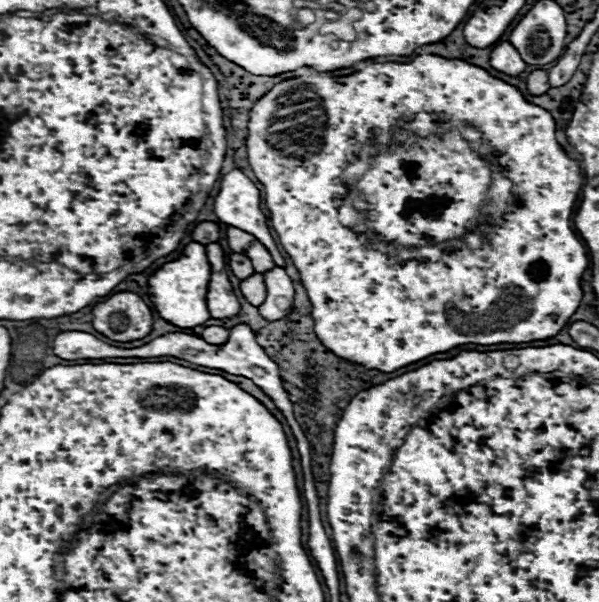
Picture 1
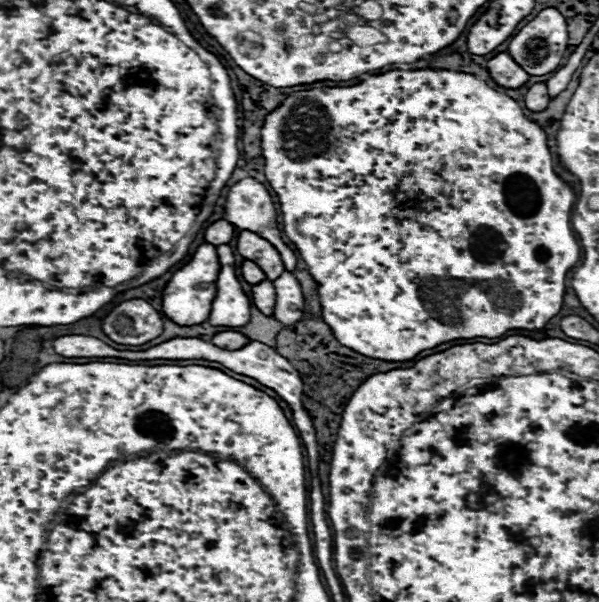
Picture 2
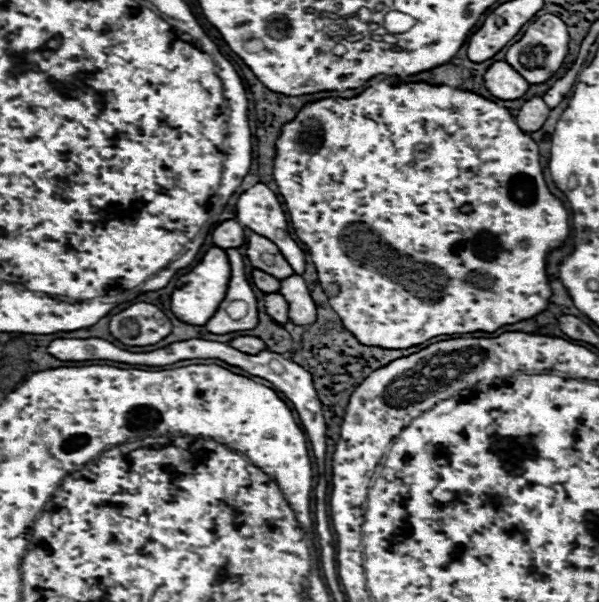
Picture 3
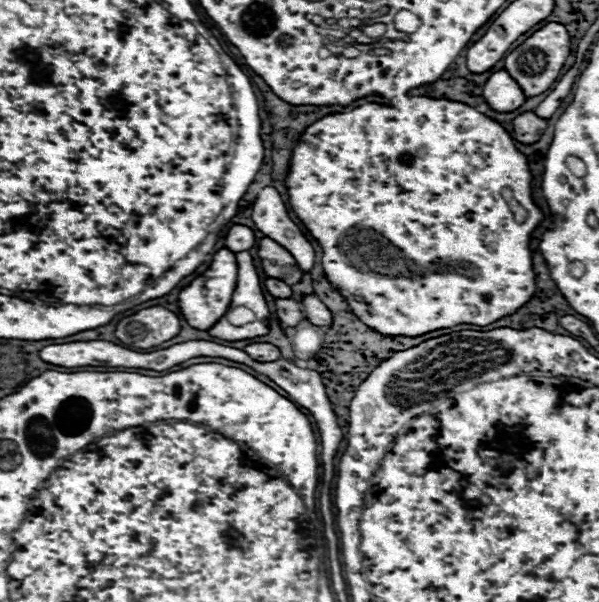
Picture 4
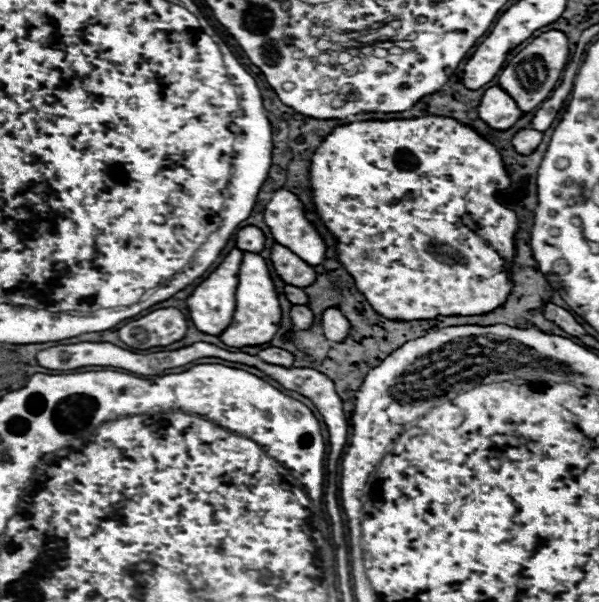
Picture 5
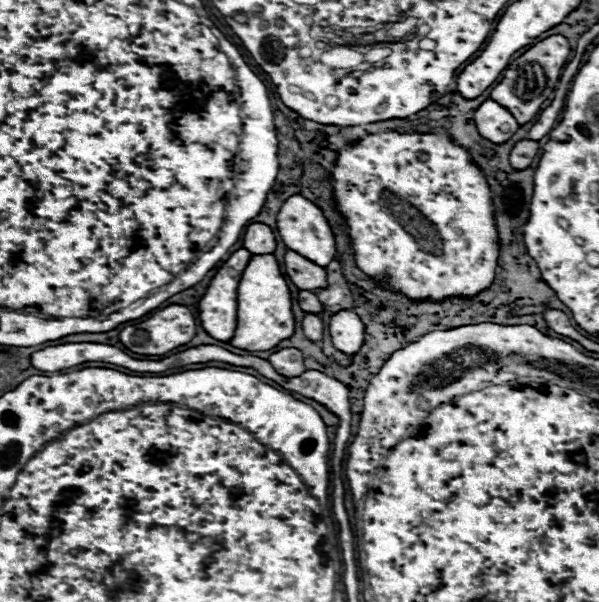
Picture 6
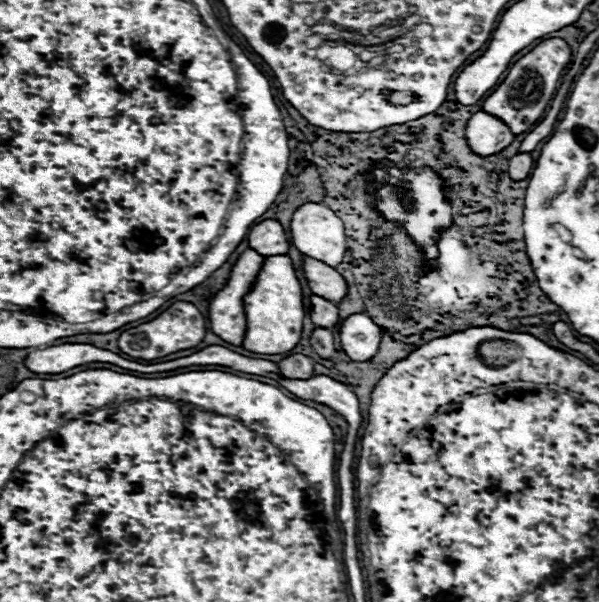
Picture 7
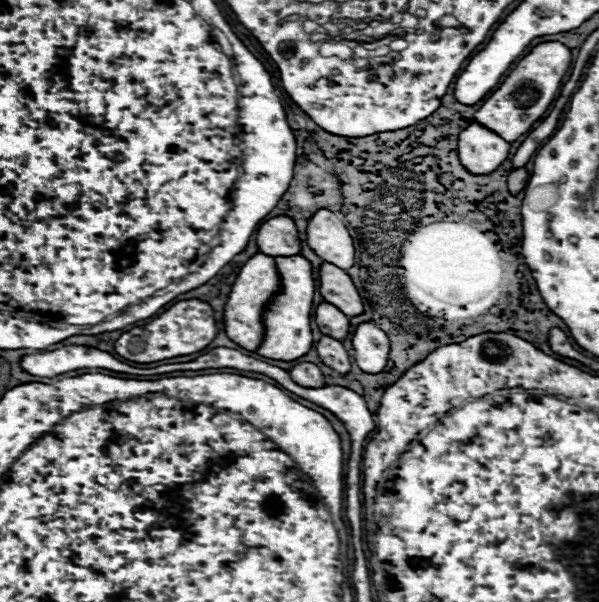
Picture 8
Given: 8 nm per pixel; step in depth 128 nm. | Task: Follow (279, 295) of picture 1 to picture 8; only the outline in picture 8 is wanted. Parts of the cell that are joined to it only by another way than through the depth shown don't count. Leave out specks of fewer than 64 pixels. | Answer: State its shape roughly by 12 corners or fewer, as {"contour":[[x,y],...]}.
{"contour":[[364,322],[352,334],[354,360],[368,374],[386,368],[390,340]]}

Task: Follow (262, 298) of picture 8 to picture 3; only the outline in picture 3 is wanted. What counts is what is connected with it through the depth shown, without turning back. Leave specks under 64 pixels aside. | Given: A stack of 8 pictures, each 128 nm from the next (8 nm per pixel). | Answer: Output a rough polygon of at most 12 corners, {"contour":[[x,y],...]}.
{"contour":[[214,246],[176,280],[172,314],[204,326],[230,282],[226,250]]}

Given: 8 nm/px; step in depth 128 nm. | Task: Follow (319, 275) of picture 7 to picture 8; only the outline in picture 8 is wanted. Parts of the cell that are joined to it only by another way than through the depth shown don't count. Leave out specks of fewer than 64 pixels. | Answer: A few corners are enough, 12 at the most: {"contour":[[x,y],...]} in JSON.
{"contour":[[334,264],[320,268],[320,294],[348,318],[364,312],[350,276]]}

